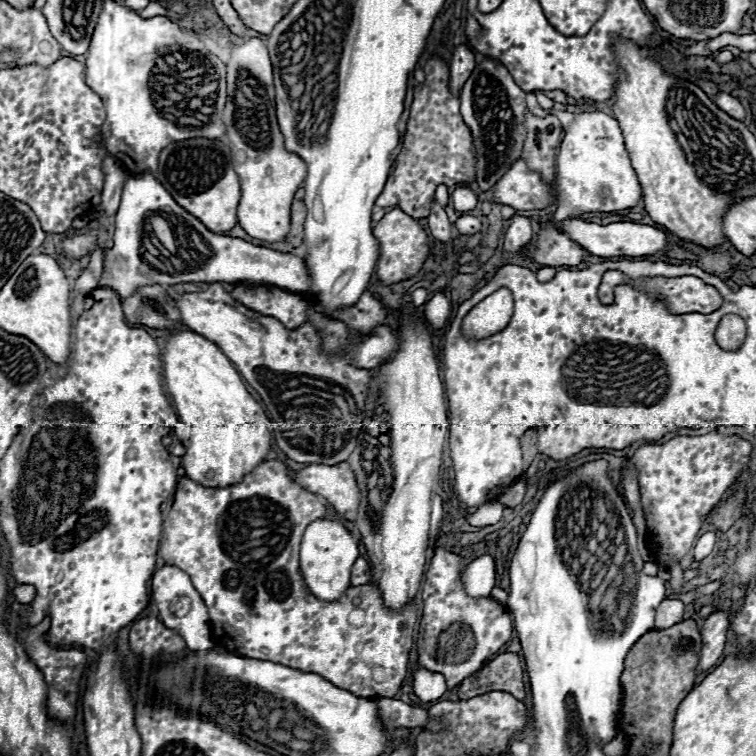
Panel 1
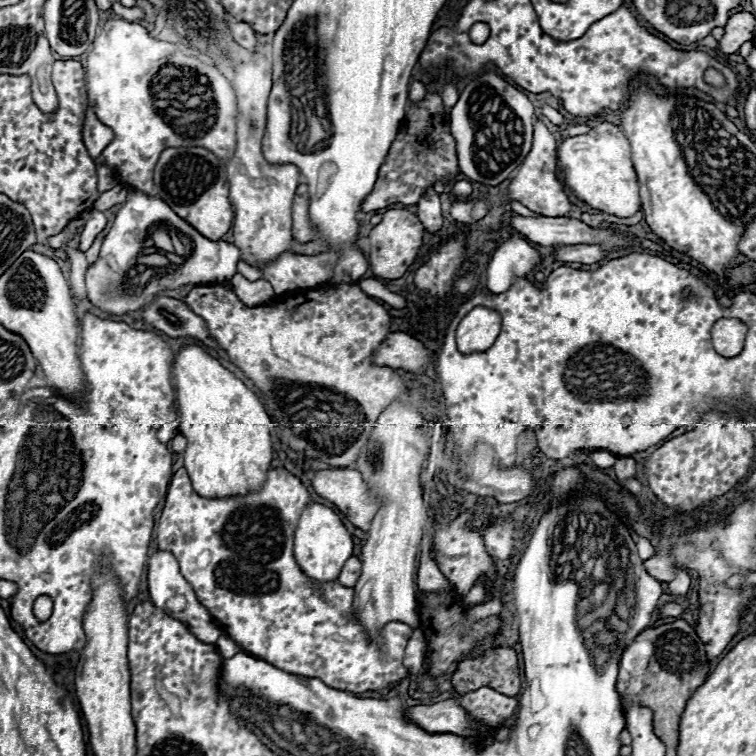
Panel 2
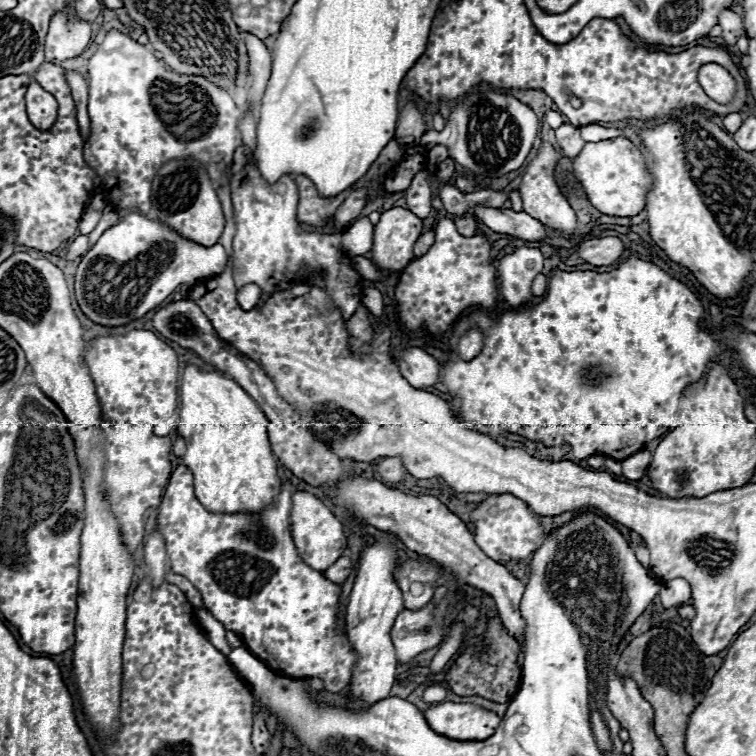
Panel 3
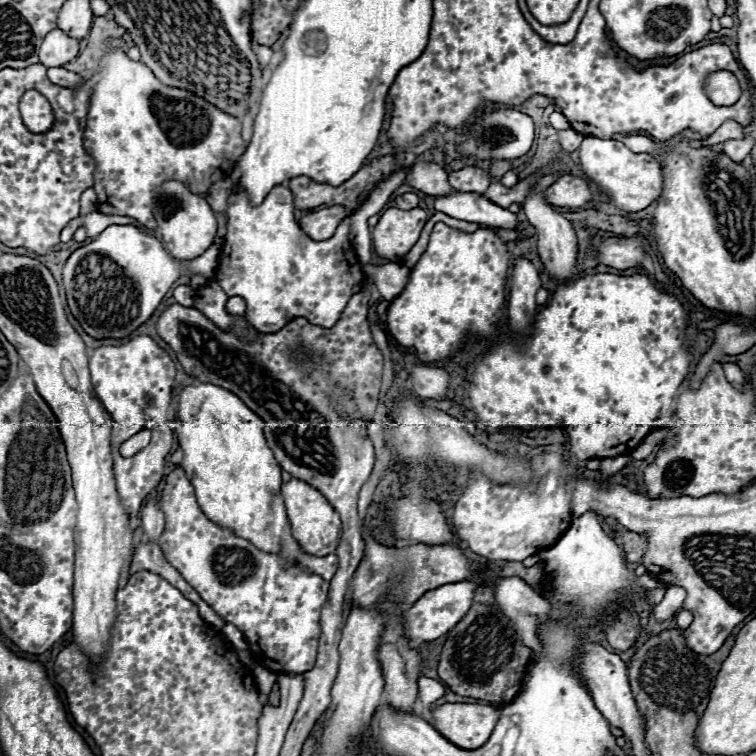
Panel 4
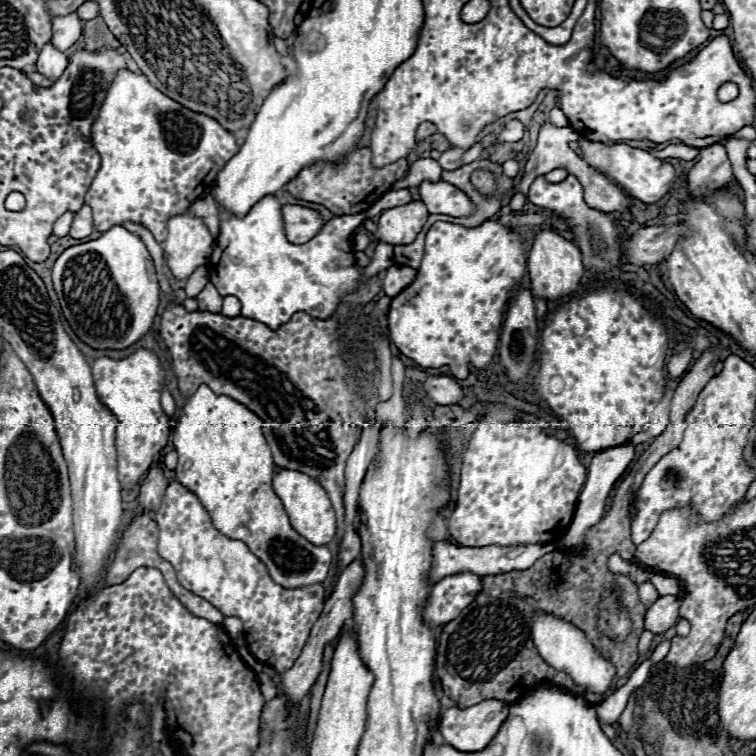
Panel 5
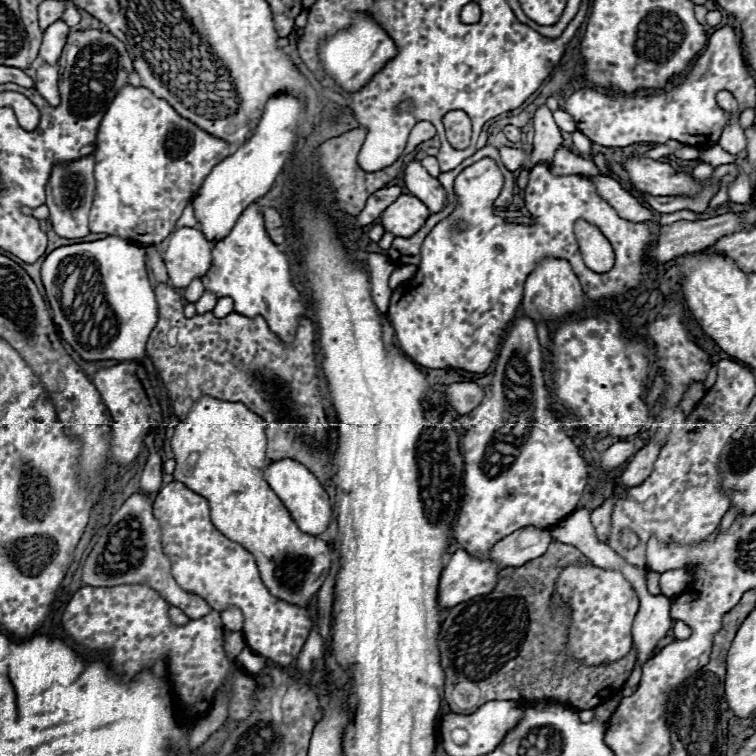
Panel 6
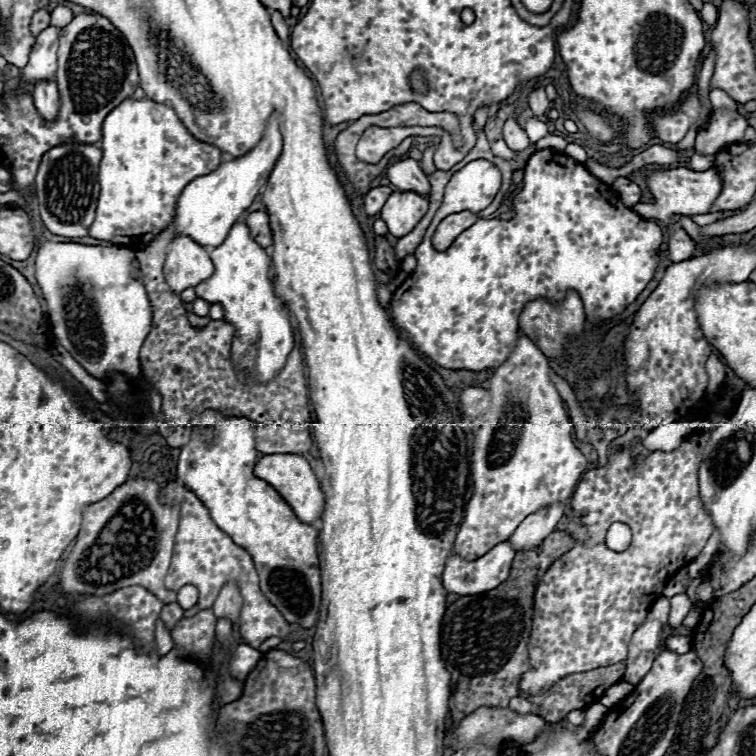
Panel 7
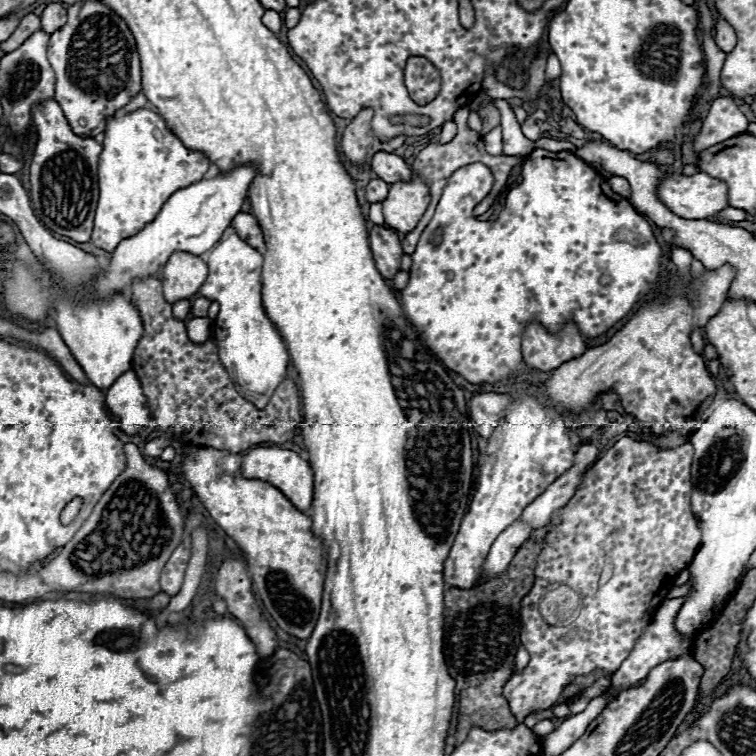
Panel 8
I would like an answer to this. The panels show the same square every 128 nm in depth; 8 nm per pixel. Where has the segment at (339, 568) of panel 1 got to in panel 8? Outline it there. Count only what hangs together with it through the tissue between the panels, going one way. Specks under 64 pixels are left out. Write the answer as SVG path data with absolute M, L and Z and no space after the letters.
M270 446L270 448L252 448L242 456L242 466L240 472L244 478L248 480L264 480L270 482L272 486L280 488L284 492L284 496L302 512L306 512L312 506L312 470L310 464L306 460L302 460L296 452L286 450L286 448L278 448L278 446Z

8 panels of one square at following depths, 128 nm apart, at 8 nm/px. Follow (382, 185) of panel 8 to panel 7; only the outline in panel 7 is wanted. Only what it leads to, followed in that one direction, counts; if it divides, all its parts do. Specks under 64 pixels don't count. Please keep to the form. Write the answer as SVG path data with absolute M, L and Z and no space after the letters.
M376 186L376 188L372 188L372 190L366 194L366 198L364 198L366 214L368 214L368 216L378 214L390 194L392 194L392 188L390 188L390 186Z

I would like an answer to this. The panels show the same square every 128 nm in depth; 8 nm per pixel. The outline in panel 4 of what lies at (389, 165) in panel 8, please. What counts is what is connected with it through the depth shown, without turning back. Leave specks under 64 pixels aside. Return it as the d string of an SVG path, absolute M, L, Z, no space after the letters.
M450 192L434 198L434 210L464 222L478 222L488 228L516 228L518 216L478 196L476 192Z

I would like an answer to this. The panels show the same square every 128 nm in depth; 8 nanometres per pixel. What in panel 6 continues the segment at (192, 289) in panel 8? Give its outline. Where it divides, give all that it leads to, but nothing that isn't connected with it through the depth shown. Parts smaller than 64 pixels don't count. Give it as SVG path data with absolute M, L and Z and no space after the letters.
M180 228L170 236L164 264L174 288L186 288L190 280L202 278L212 264L212 244L196 228Z

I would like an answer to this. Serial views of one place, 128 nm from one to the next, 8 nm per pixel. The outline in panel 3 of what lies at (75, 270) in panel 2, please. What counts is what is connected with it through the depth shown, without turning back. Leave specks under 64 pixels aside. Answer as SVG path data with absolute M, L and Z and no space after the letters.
M76 236L76 240L70 244L70 248L68 248L68 258L80 258L80 256L84 256L88 252L88 236Z

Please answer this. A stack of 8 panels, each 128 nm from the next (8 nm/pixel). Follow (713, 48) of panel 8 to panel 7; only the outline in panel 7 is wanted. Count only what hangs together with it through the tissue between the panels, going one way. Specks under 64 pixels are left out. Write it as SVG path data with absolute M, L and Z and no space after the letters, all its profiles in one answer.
M710 90L710 102L714 108L730 108L736 110L736 102L722 90Z

